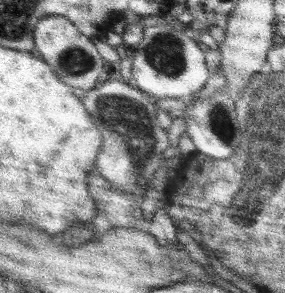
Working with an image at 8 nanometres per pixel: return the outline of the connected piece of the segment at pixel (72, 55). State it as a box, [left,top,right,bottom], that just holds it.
[34,16,106,91]

